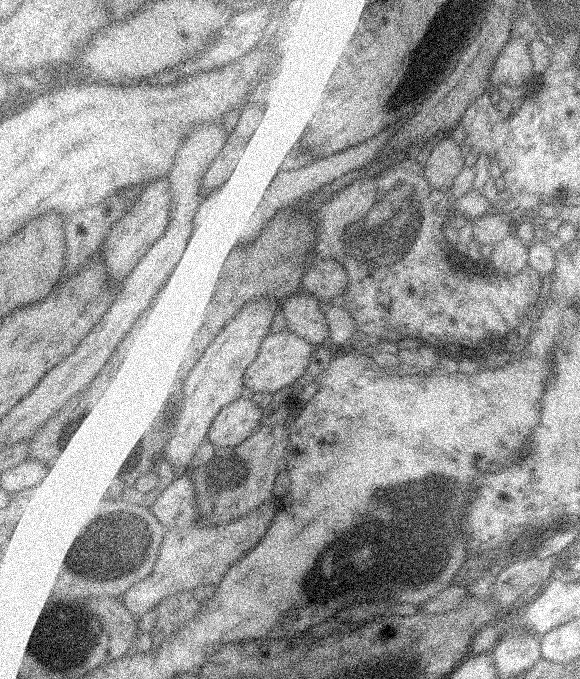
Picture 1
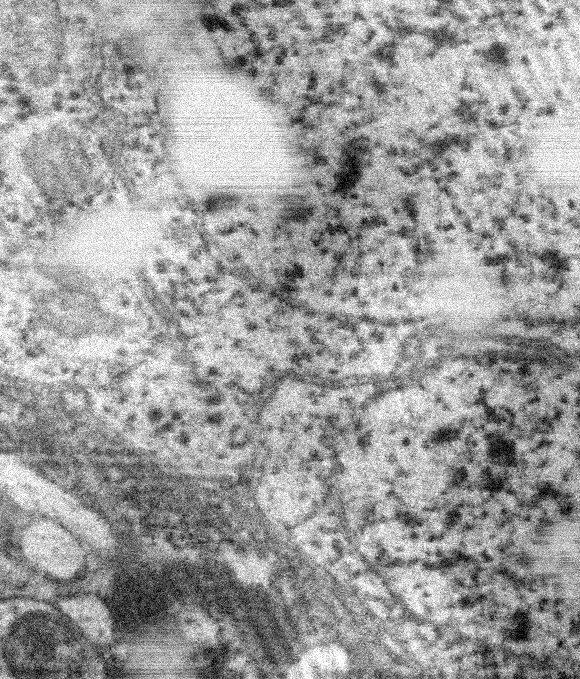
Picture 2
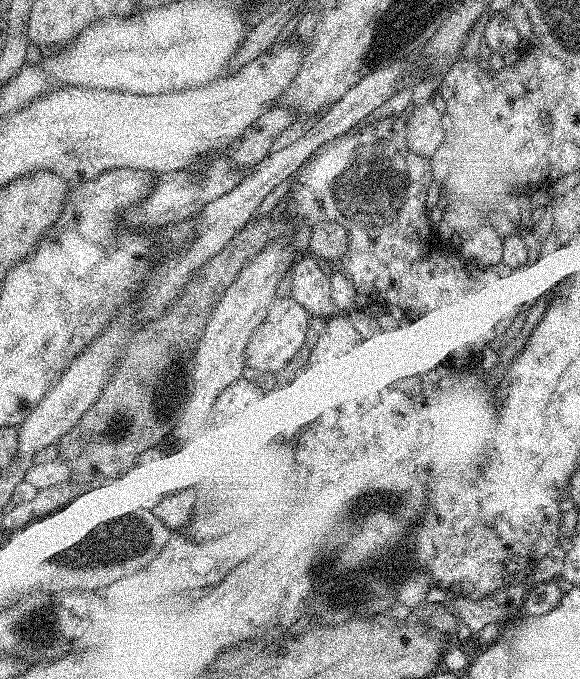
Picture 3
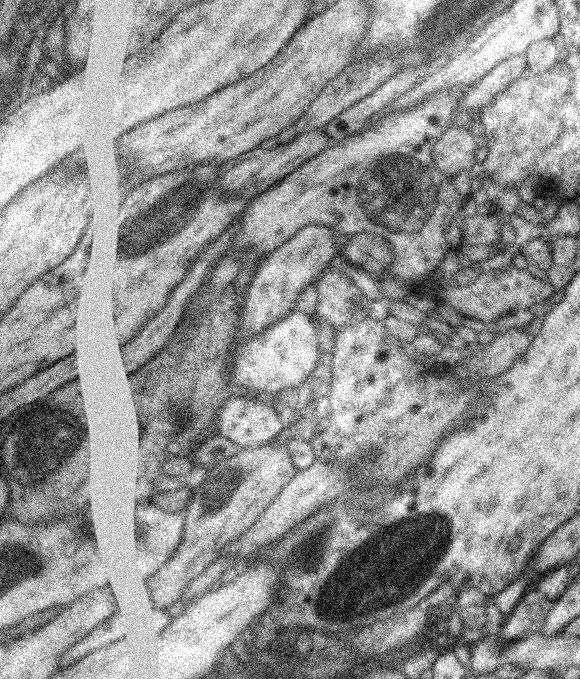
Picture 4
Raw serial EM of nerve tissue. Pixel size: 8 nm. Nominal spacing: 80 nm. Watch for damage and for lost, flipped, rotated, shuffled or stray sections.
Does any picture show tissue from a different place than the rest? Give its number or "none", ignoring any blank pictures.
2

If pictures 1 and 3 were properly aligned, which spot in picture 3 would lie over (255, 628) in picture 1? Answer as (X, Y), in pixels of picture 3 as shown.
(253, 624)

